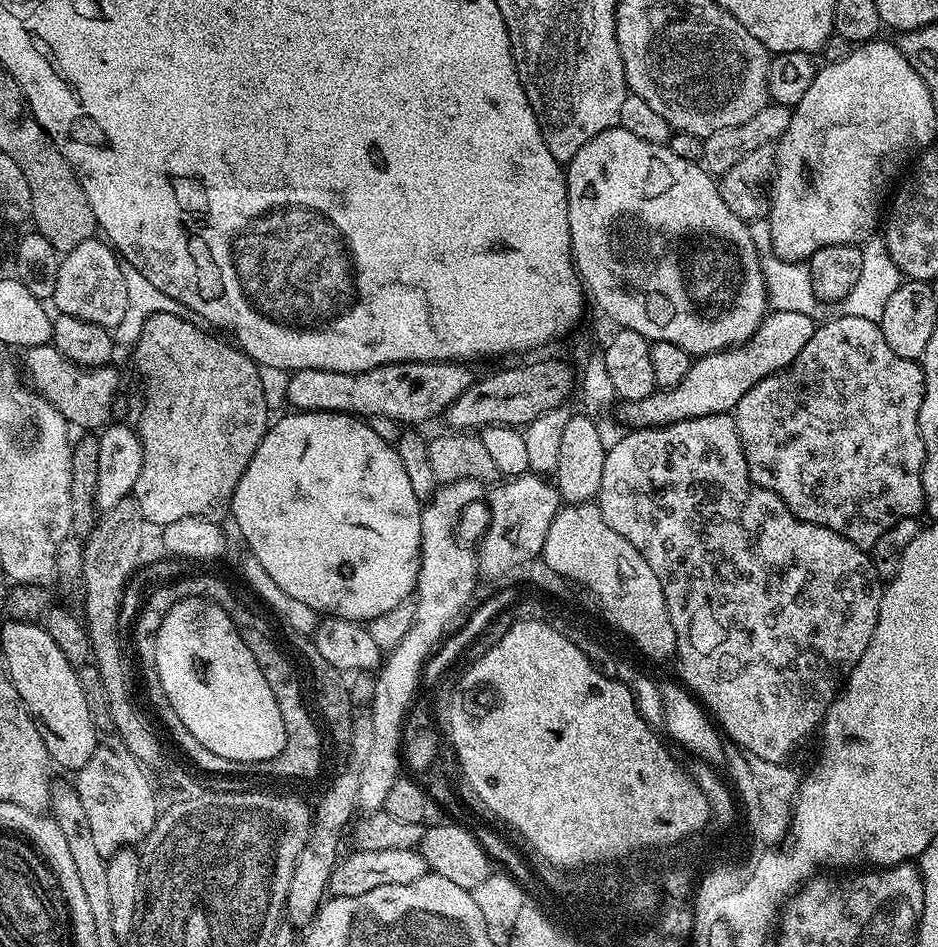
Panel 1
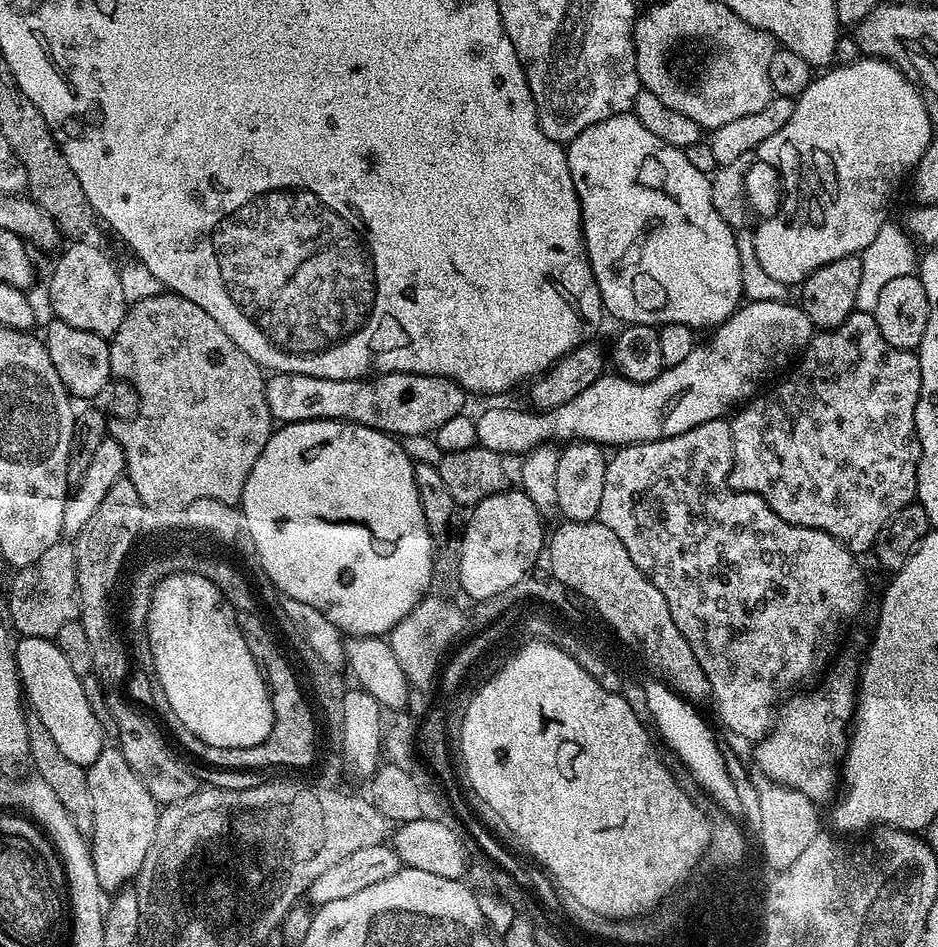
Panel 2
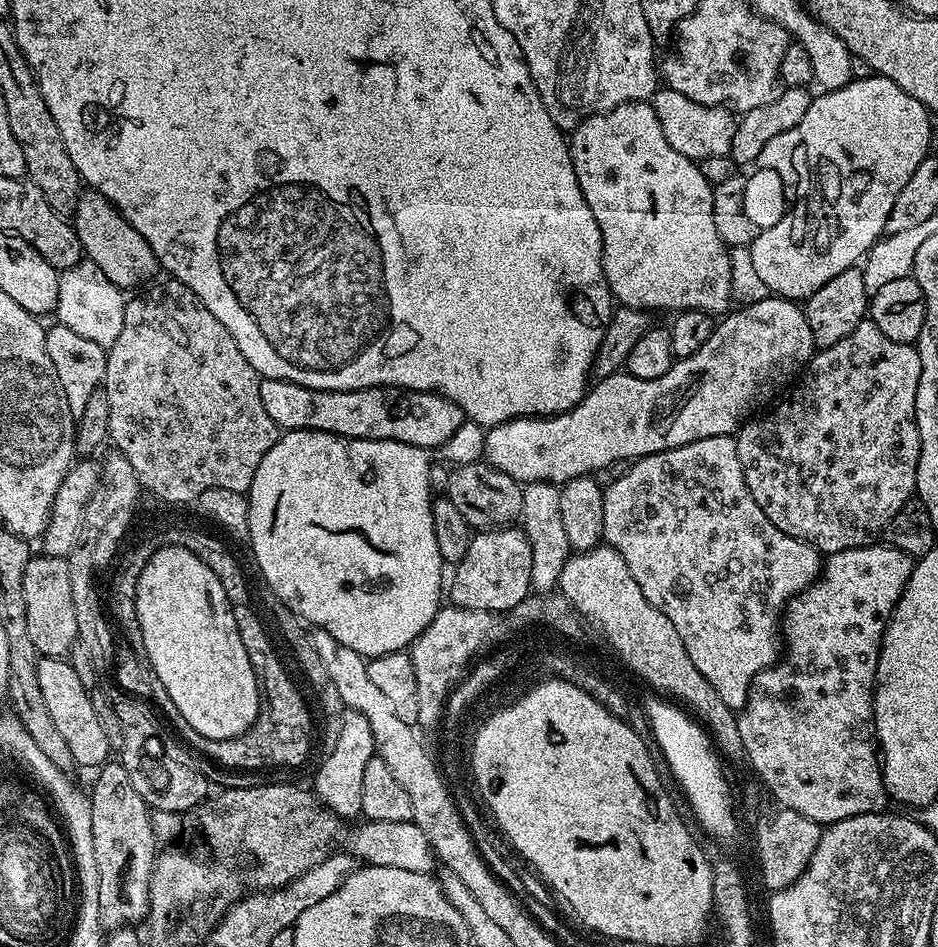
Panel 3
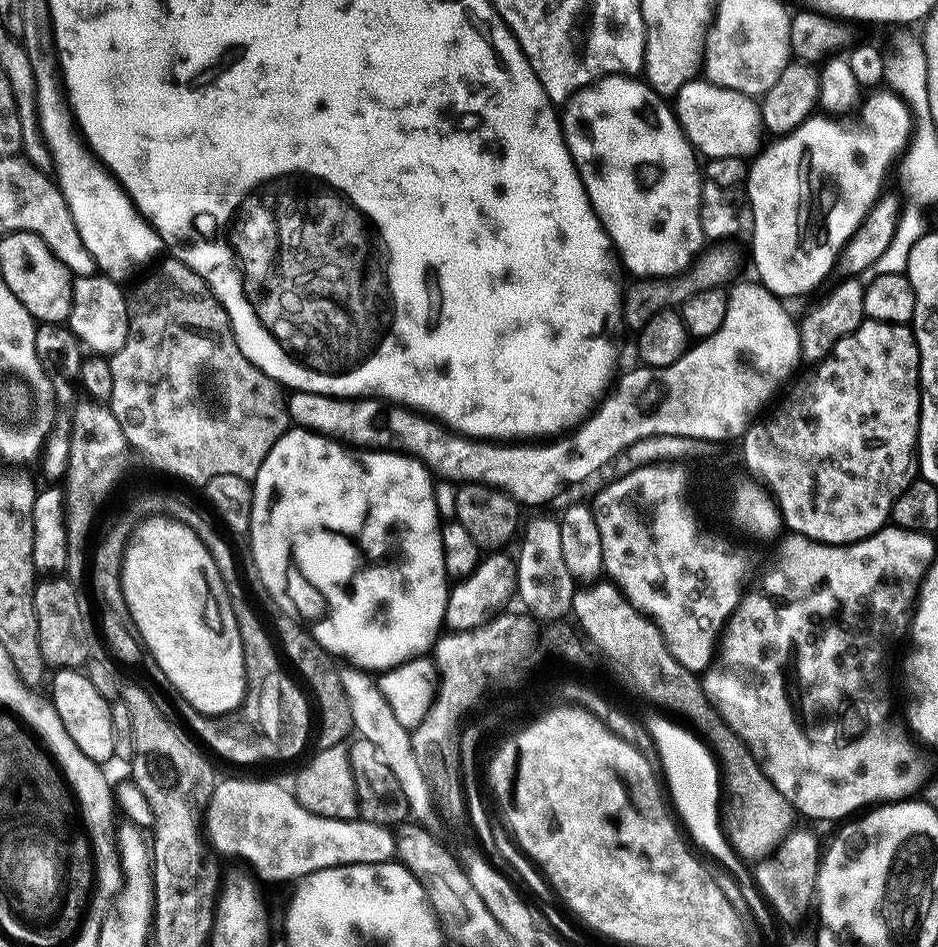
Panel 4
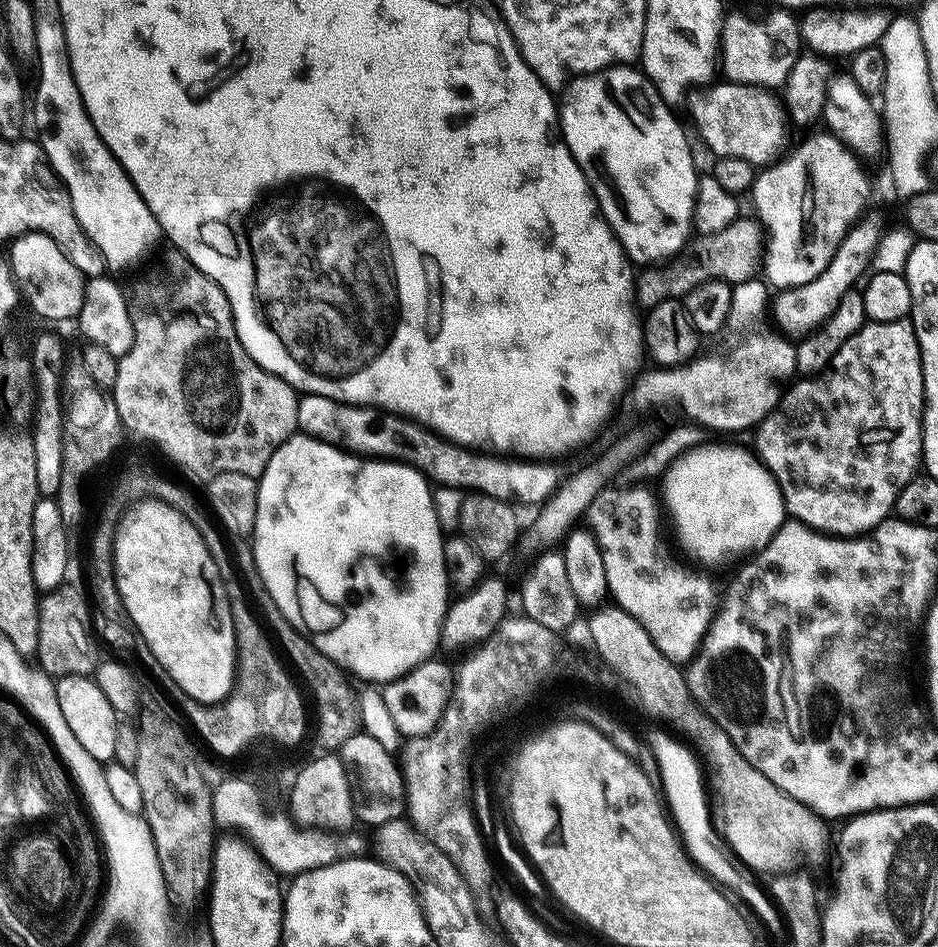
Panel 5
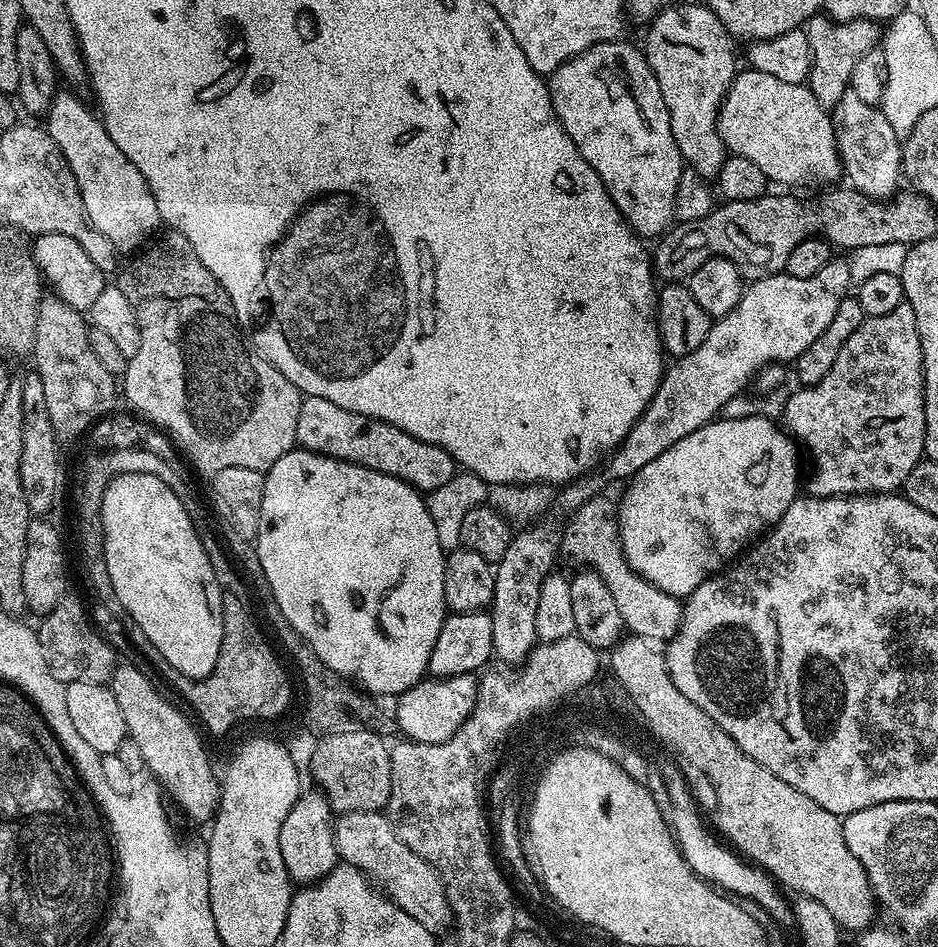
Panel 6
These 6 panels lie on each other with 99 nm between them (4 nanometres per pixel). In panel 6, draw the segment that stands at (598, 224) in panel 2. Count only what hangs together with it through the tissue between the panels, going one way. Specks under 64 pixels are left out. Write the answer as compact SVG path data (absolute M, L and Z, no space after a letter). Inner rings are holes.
M611 40L605 44L595 44L592 48L587 48L582 54L578 54L574 59L566 61L562 66L558 66L558 70L551 73L550 79L547 81L548 93L552 99L552 105L561 126L564 127L566 134L576 144L576 149L580 151L584 161L596 171L598 178L602 178L604 188L611 194L616 209L624 215L624 221L628 223L628 227L641 238L647 238L647 236L660 238L663 237L664 233L668 231L670 225L673 223L676 198L682 188L680 171L685 171L686 165L681 160L680 151L674 142L674 134L670 126L670 114L666 110L666 102L662 98L662 90L650 70L648 60L637 45L635 48L632 44L624 43L620 40Z

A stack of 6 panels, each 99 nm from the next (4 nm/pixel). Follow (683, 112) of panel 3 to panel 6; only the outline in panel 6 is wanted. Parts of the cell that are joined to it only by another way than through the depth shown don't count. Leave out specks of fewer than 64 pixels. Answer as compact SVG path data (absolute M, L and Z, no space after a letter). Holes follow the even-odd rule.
M737 71L720 104L718 130L725 149L731 155L750 158L750 162L754 162L754 166L758 166L758 170L762 170L762 174L766 174L773 185L808 184L811 180L828 184L831 180L841 179L840 151L829 109L824 108L818 98L814 98L807 83L782 82L782 78L774 78L774 74L747 71Z

